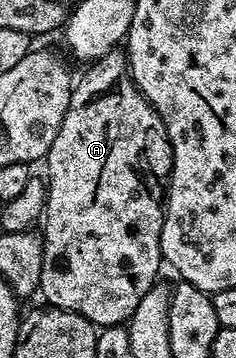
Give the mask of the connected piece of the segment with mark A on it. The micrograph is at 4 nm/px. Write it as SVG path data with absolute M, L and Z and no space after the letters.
M119 49L112 50L106 56L97 58L87 67L88 70L72 87L70 104L66 116L62 120L62 128L58 128L58 136L54 136L54 144L46 155L48 162L48 174L46 173L46 185L48 188L48 205L42 219L42 237L44 239L44 255L42 256L42 280L39 293L49 307L57 310L73 310L83 318L88 319L93 326L103 328L106 326L119 326L127 323L132 317L134 308L138 308L138 300L146 296L146 292L157 285L156 273L162 267L162 255L160 252L160 233L166 213L165 203L162 201L162 187L166 180L172 177L172 142L168 138L168 130L164 127L164 121L160 119L160 113L144 99L144 94L136 87L136 81L132 78L132 71L128 68L127 57Z

